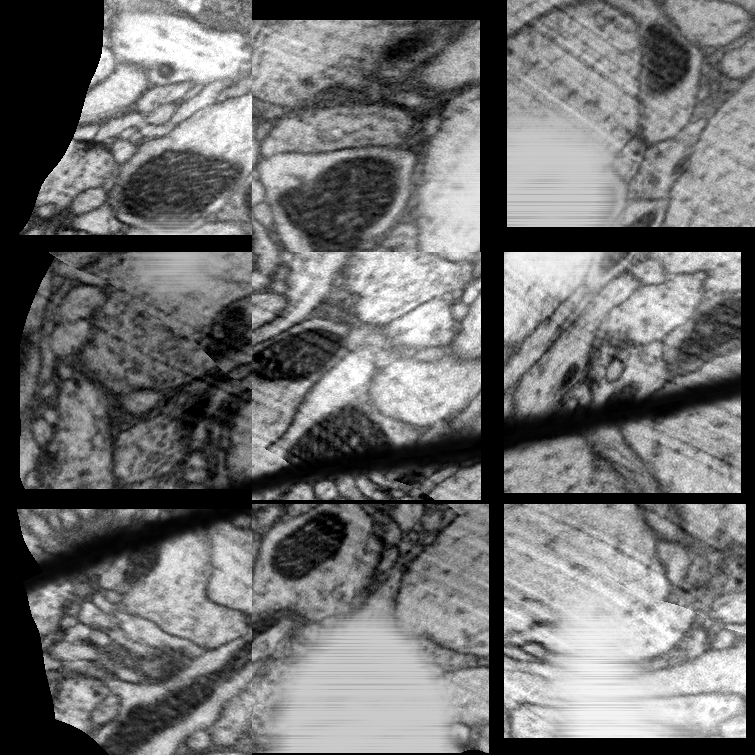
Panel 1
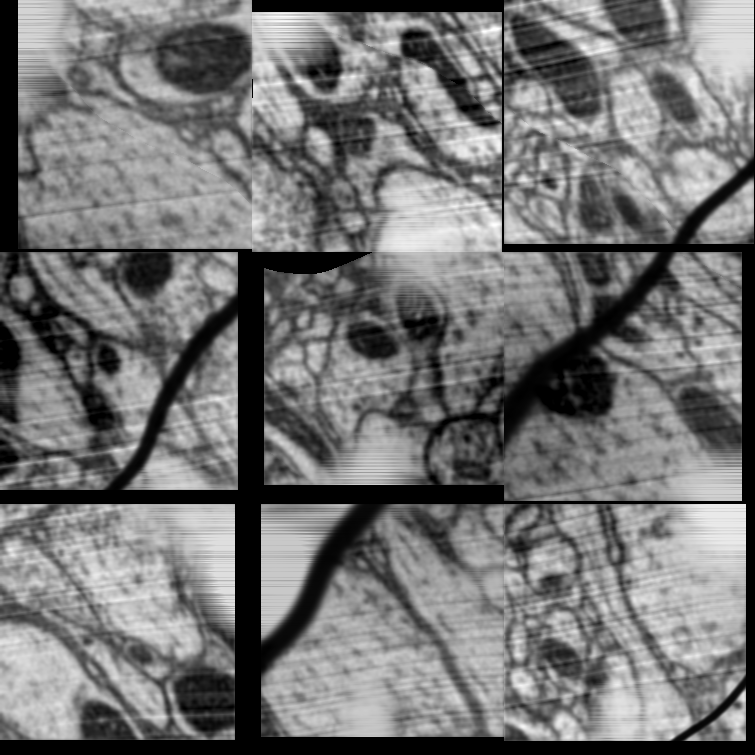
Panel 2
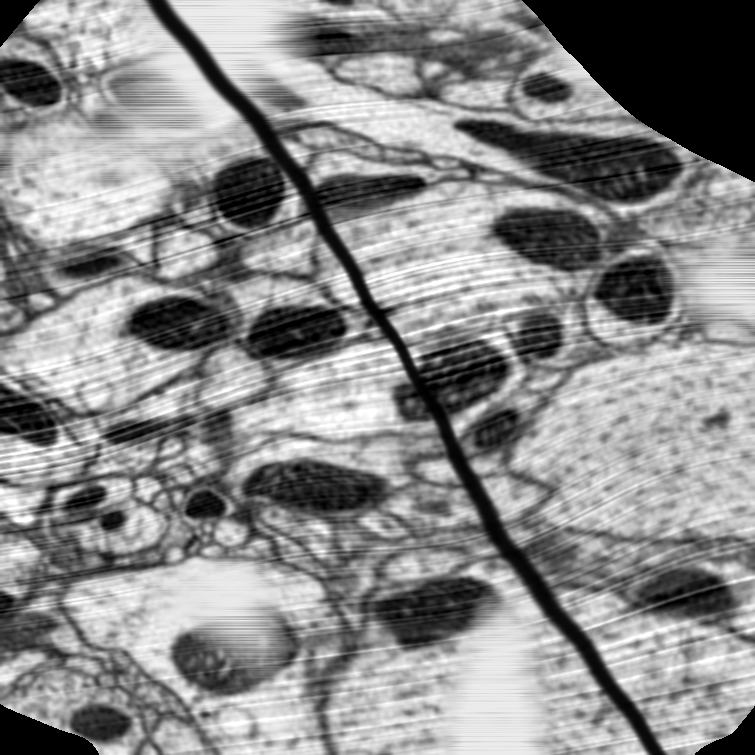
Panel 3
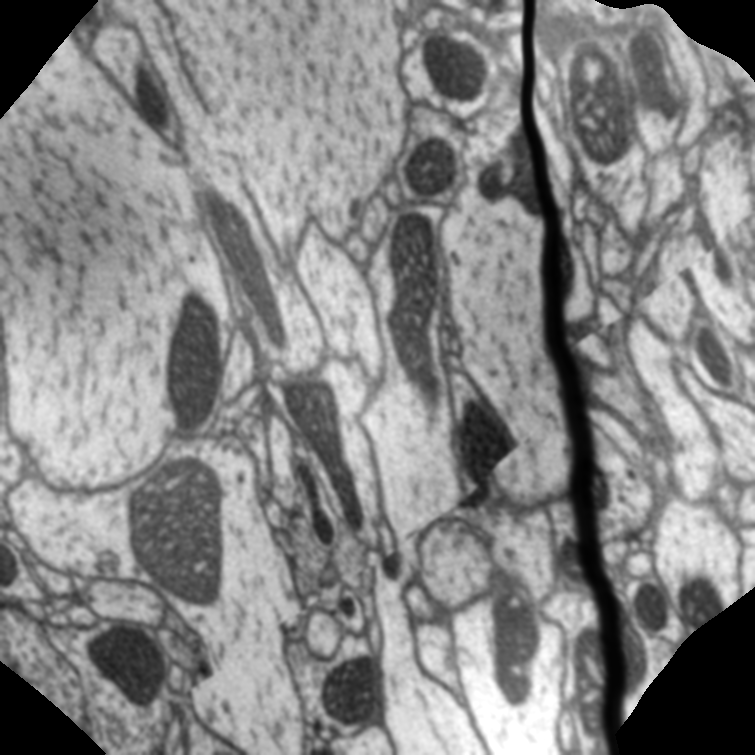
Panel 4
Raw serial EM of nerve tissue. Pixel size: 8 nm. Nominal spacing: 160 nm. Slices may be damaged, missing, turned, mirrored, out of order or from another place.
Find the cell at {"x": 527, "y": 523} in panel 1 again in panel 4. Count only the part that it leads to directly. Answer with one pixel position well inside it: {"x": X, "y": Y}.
{"x": 190, "y": 526}

